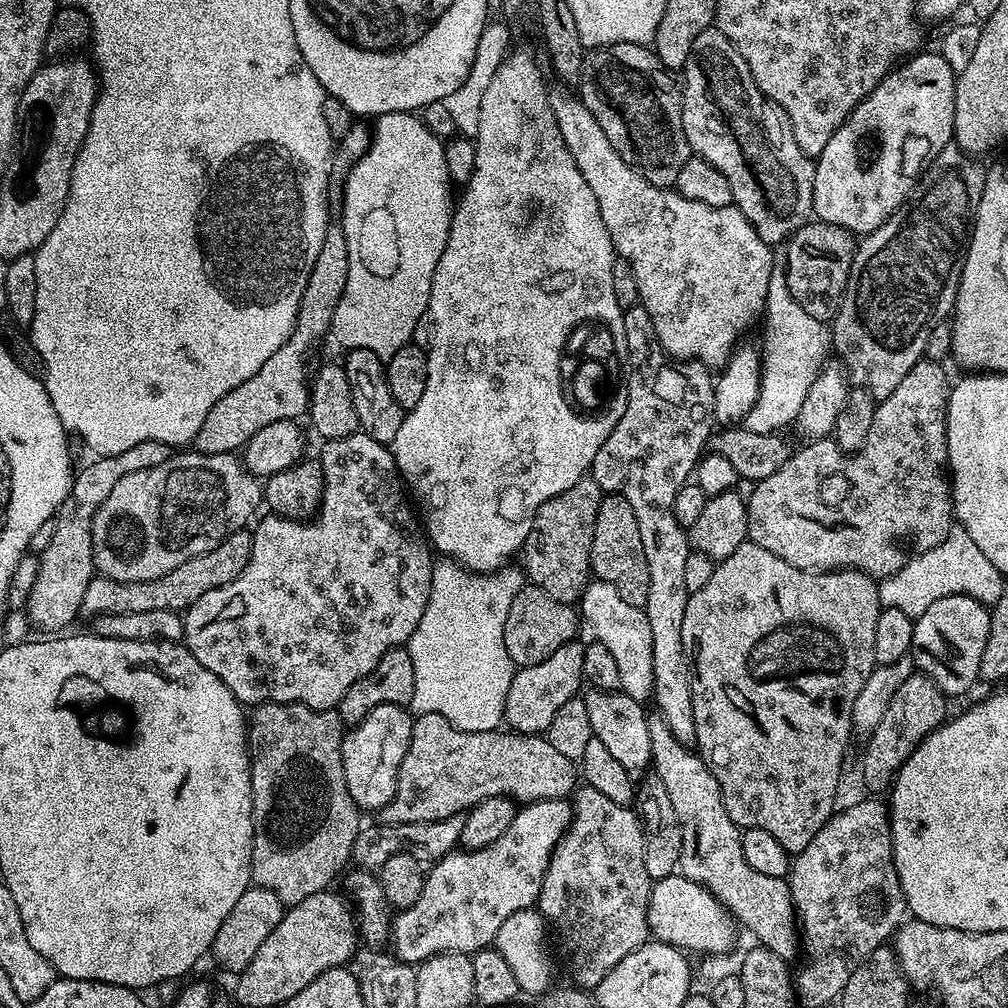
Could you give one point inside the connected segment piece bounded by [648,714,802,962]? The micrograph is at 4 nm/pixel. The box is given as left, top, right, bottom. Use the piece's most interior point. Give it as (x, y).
(711, 855)

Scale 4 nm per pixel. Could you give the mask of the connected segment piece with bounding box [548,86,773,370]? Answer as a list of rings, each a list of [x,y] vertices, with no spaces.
[[[553,87],[548,94],[550,110],[558,122],[558,130],[562,134],[562,138],[574,158],[574,162],[578,162],[578,170],[582,170],[582,178],[586,178],[586,182],[590,185],[590,190],[594,190],[594,198],[598,198],[598,206],[602,210],[602,222],[606,222],[606,230],[610,230],[610,238],[613,246],[616,247],[617,257],[630,262],[630,270],[634,270],[634,278],[638,282],[638,290],[640,291],[639,303],[643,304],[644,309],[650,314],[652,330],[656,334],[657,345],[661,349],[665,348],[668,351],[665,353],[671,359],[697,360],[705,364],[709,370],[723,369],[729,358],[731,358],[734,349],[741,343],[742,337],[740,335],[755,320],[757,323],[764,312],[764,303],[766,302],[766,294],[770,286],[770,274],[772,273],[773,249],[766,242],[762,242],[762,238],[758,238],[754,226],[746,218],[746,214],[742,214],[740,208],[732,204],[715,208],[714,206],[706,206],[704,202],[690,202],[690,198],[686,198],[672,188],[659,188],[651,184],[639,170],[624,161],[618,154],[618,150],[614,150],[614,146],[610,146],[610,138],[606,138],[606,134],[602,134],[602,126],[598,126],[594,114],[590,114],[590,110],[586,110],[586,106],[580,101],[579,95],[571,87],[556,87],[560,88]]]

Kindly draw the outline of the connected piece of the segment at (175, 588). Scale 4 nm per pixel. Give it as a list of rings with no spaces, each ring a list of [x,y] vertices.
[[[241,530],[216,544],[214,550],[198,554],[198,558],[190,558],[190,562],[182,562],[182,566],[170,570],[170,574],[162,574],[162,578],[146,582],[114,582],[105,576],[93,575],[90,586],[86,586],[86,598],[82,598],[81,613],[85,617],[88,615],[88,618],[110,614],[139,614],[145,610],[174,610],[183,613],[194,602],[198,602],[202,594],[234,582],[234,578],[246,570],[246,562],[250,562],[251,553],[252,532]]]

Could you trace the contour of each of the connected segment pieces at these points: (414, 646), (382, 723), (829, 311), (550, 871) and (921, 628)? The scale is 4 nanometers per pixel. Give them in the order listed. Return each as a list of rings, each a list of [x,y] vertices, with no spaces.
[[[447,558],[433,563],[426,611],[406,645],[410,662],[414,662],[414,698],[410,705],[413,713],[442,714],[446,722],[467,732],[495,732],[505,723],[506,694],[510,694],[510,682],[517,670],[506,650],[506,614],[510,614],[510,602],[526,583],[523,571],[512,567],[481,574]]]
[[[379,704],[370,710],[370,714],[366,714],[362,723],[353,724],[345,731],[340,749],[342,770],[346,774],[346,790],[350,790],[350,798],[354,798],[357,808],[365,813],[379,813],[394,798],[398,770],[410,746],[413,719],[413,713],[407,707]]]
[[[817,219],[803,224],[787,241],[786,282],[790,286],[790,294],[794,294],[794,302],[798,302],[806,314],[824,323],[835,319],[848,285],[857,243],[857,237],[842,226],[823,224]]]
[[[587,786],[577,787],[570,803],[572,821],[554,846],[554,854],[546,866],[538,911],[564,943],[568,968],[572,971],[571,983],[584,990],[594,990],[626,954],[634,954],[634,950],[648,943],[648,899],[654,882],[646,874],[646,862],[642,859],[644,826],[629,805],[613,802],[606,794]]]
[[[958,593],[931,603],[925,613],[915,617],[916,625],[912,639],[912,647],[915,649],[915,667],[928,679],[935,682],[949,698],[955,698],[955,696],[962,695],[963,692],[970,691],[980,680],[982,650],[986,650],[986,638],[990,638],[991,621],[992,614],[989,605],[976,601],[974,597]]]

